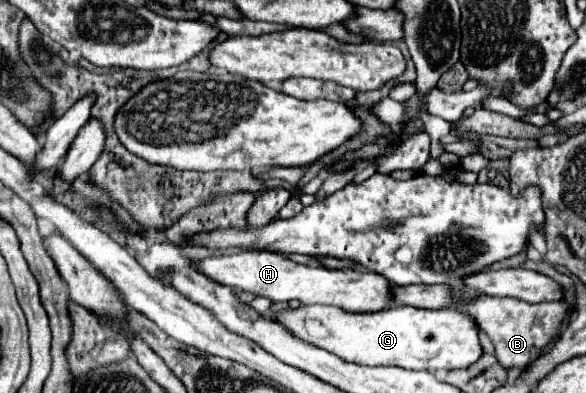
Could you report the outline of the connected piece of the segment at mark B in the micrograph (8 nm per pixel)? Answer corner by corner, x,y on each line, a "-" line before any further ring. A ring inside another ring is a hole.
481,294
477,302
469,302
469,306
457,306
457,310
465,310
477,326
493,340
495,354
505,368
519,368
525,370
545,348
553,344
559,336
561,322
567,314
565,302
541,302
541,304
527,304
515,298
495,298

